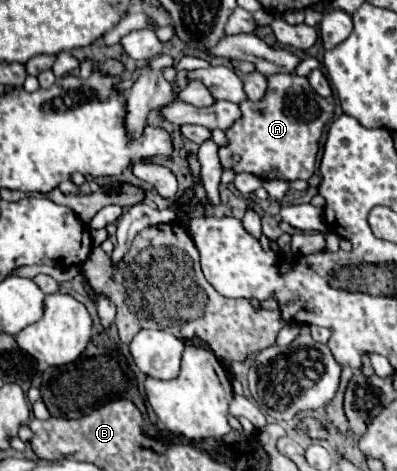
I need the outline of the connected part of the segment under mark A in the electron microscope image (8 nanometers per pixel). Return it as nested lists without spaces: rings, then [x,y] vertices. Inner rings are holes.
[[[273,74],[267,78],[267,92],[263,96],[263,100],[253,102],[253,100],[243,100],[239,104],[241,108],[241,118],[225,130],[225,136],[229,140],[227,146],[219,148],[219,162],[221,168],[227,170],[231,168],[235,174],[241,172],[249,172],[259,176],[261,180],[287,180],[293,182],[297,178],[309,180],[315,172],[315,160],[317,160],[317,152],[319,152],[319,140],[323,136],[323,128],[333,120],[333,112],[335,112],[335,100],[333,98],[319,98],[311,84],[307,82],[307,78],[297,76],[297,74]],[[233,154],[239,154],[239,160],[233,160]]]

